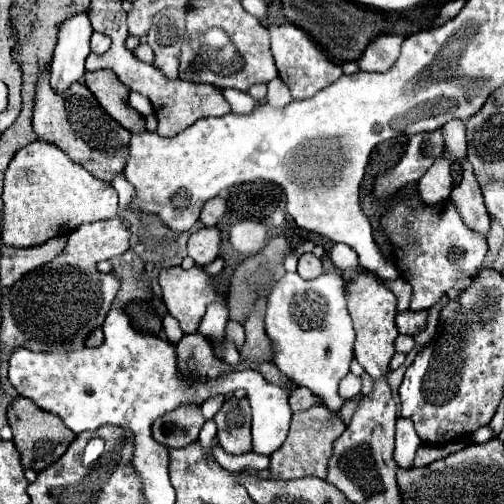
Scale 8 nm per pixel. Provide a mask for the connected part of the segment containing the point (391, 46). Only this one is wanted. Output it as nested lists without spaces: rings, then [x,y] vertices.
[[[379,35],[371,41],[359,59],[361,71],[387,71],[399,57],[403,37],[401,35]]]

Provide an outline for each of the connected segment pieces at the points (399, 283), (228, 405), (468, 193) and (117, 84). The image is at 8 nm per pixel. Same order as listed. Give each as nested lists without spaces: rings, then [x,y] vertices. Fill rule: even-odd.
[[[405,279],[387,281],[387,285],[397,295],[397,309],[399,311],[407,311],[409,309],[409,303],[411,303],[411,285]]]
[[[245,397],[225,399],[213,421],[217,423],[217,439],[227,453],[241,455],[251,451],[251,407]]]
[[[469,161],[463,163],[463,181],[451,191],[451,201],[469,229],[479,231],[481,235],[489,235],[491,217],[483,203],[483,193],[479,189],[479,183],[473,175],[473,167]]]
[[[111,69],[85,73],[85,85],[97,97],[101,107],[127,131],[145,131],[145,117],[133,111],[133,107],[129,105],[129,89],[117,79],[117,75]]]

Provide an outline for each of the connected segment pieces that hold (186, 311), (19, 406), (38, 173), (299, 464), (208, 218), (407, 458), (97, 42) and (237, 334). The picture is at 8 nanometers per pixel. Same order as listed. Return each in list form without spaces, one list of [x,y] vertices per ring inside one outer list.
[[[195,265],[191,269],[183,269],[183,267],[163,269],[159,273],[159,285],[161,285],[163,301],[165,301],[167,309],[169,309],[169,313],[179,321],[181,331],[185,335],[195,333],[199,329],[199,323],[201,323],[201,319],[203,319],[209,303],[227,303],[225,297],[215,291],[211,275],[201,265]]]
[[[17,397],[9,405],[7,415],[9,415],[9,425],[13,429],[13,443],[17,445],[19,453],[21,453],[21,463],[25,469],[41,471],[41,469],[49,467],[67,451],[69,443],[77,437],[69,427],[63,425],[61,417],[39,409],[31,399],[25,399],[25,397]]]
[[[35,141],[19,149],[5,171],[1,243],[11,247],[41,245],[47,239],[67,235],[83,223],[111,219],[117,211],[117,191],[111,183],[95,179],[59,147]]]
[[[313,405],[309,409],[293,413],[291,429],[285,443],[271,455],[271,471],[279,479],[297,479],[297,477],[327,477],[327,463],[331,459],[333,441],[345,431],[345,423],[337,413],[331,413],[325,405]]]
[[[213,197],[211,201],[205,203],[205,207],[201,211],[201,223],[205,227],[213,227],[223,217],[223,213],[225,213],[225,201],[221,197]]]
[[[399,417],[397,419],[397,433],[395,433],[395,461],[399,467],[409,469],[413,465],[413,457],[417,447],[421,445],[421,439],[415,433],[413,423]]]
[[[93,33],[91,37],[91,51],[93,53],[105,53],[111,47],[111,39],[103,33]]]
[[[227,321],[227,335],[225,335],[225,341],[233,341],[233,343],[237,345],[237,349],[239,349],[241,343],[245,341],[243,325],[241,325],[241,323],[235,323],[235,321]]]

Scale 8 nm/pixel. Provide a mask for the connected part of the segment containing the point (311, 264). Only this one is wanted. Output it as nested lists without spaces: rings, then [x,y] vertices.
[[[307,253],[307,255],[303,255],[299,259],[299,269],[297,271],[299,271],[299,275],[303,279],[315,279],[315,277],[319,277],[323,273],[321,259],[315,257],[315,255],[311,255],[311,253]]]

